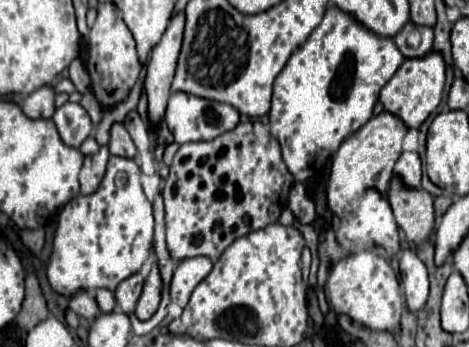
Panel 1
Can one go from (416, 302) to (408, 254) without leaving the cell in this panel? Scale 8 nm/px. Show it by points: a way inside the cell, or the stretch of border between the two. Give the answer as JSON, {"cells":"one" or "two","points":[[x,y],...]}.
{"cells":"one","points":[[422,282]]}

